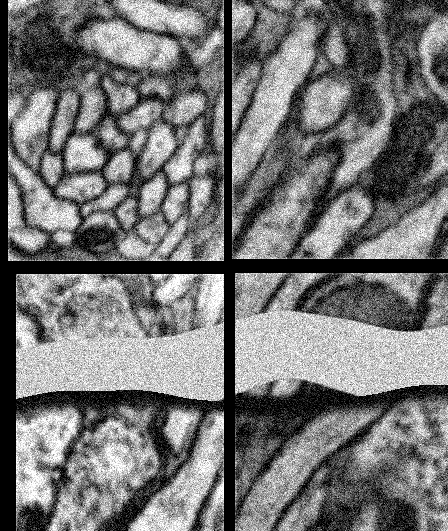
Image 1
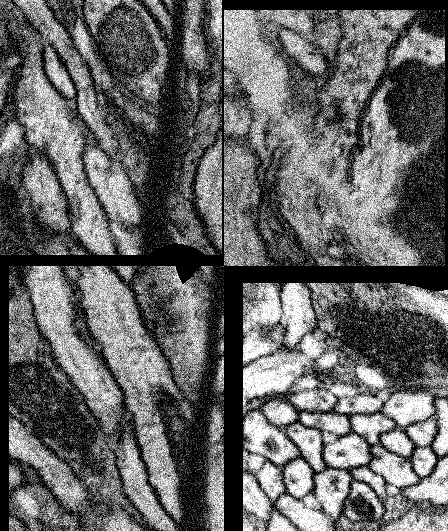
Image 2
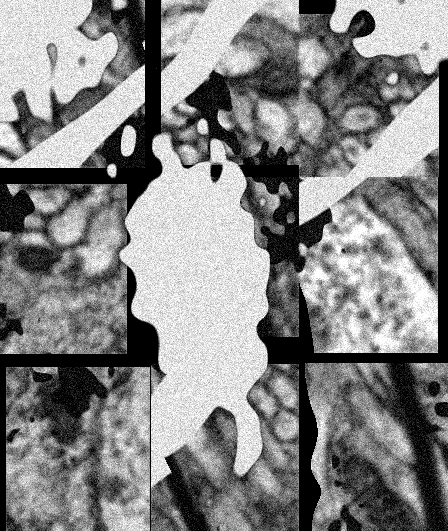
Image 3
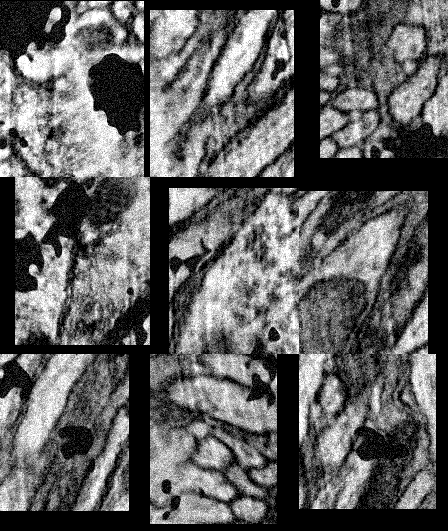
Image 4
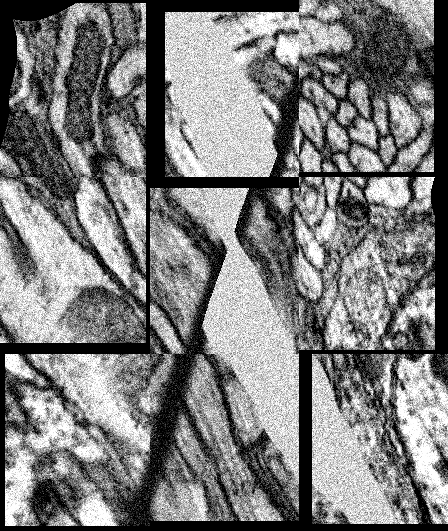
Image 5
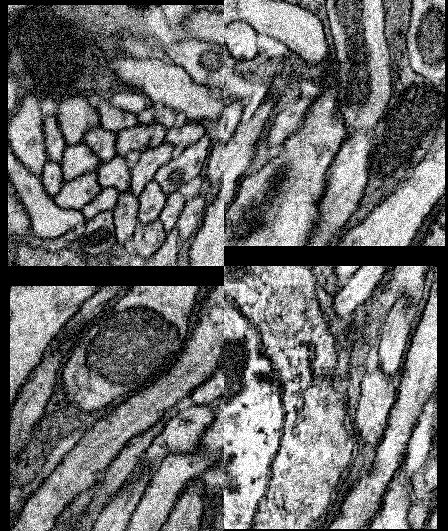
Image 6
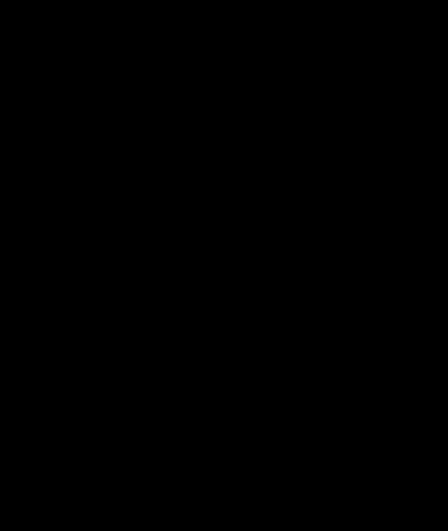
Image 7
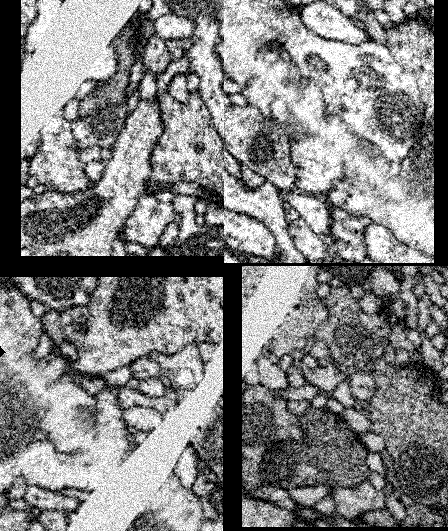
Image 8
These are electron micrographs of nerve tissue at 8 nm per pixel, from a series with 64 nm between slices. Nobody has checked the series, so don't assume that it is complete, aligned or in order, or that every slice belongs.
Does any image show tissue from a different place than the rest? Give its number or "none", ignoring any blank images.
8

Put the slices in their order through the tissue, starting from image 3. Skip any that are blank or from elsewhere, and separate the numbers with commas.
3, 4, 1, 5, 6, 2

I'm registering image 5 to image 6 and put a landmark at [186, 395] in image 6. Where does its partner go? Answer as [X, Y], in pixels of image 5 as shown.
[56, 384]

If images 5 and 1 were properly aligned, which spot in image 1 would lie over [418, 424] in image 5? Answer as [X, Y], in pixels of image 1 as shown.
[61, 423]

